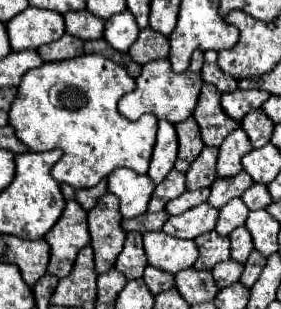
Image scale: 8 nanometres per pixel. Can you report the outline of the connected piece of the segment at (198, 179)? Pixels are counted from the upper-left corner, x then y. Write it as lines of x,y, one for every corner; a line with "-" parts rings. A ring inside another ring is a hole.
204,147
202,153
196,157
196,161
186,171
186,189
202,189
210,187
216,181
216,159
218,159
216,147

